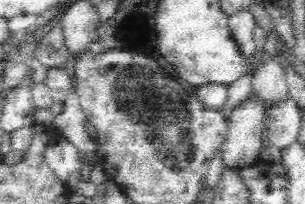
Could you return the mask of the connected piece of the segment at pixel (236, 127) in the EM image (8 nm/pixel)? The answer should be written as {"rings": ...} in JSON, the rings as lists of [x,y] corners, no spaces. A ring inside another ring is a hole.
{"rings":[[[247,97],[229,116],[228,130],[222,144],[224,170],[239,172],[261,159],[265,147],[267,105],[257,97]]]}

